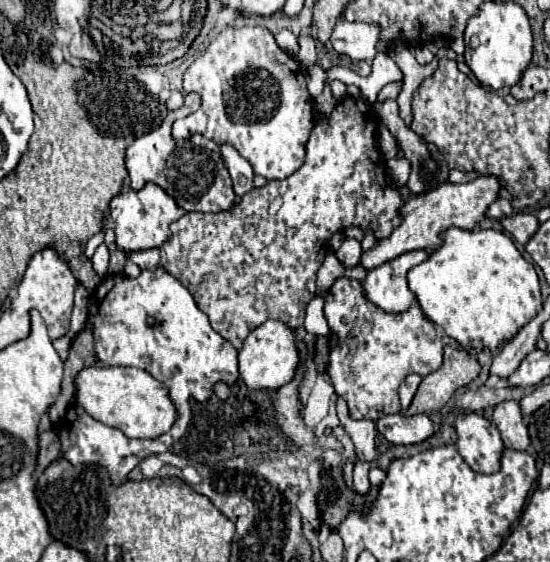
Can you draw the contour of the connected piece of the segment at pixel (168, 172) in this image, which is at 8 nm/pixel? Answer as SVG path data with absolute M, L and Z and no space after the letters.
M187 93L183 107L177 111L171 111L165 117L165 121L161 123L161 127L135 139L135 143L127 147L125 165L127 165L129 177L131 177L133 191L139 191L139 187L143 187L145 183L155 183L169 197L173 197L175 203L181 209L185 209L187 213L193 213L193 211L219 213L219 211L229 209L235 201L233 183L231 183L229 171L227 171L221 155L215 151L209 151L205 147L197 147L191 141L177 141L171 133L171 125L175 119L181 119L181 117L195 113L199 107L201 107L199 95Z

